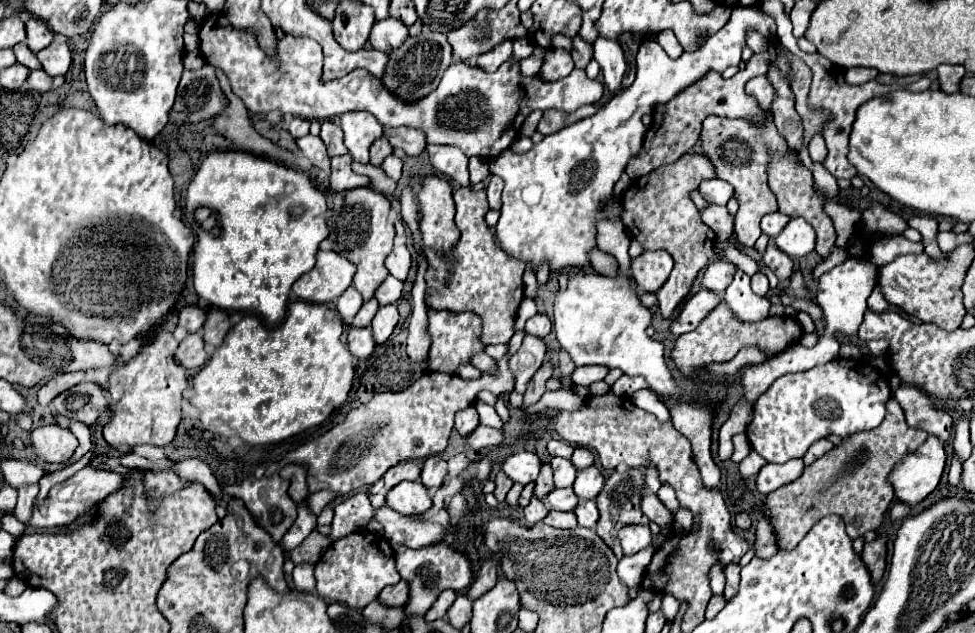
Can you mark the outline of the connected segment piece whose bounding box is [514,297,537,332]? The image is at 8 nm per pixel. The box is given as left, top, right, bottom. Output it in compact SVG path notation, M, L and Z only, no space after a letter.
M525 297L518 309L514 331L524 331L526 320L537 313L537 306L532 298Z

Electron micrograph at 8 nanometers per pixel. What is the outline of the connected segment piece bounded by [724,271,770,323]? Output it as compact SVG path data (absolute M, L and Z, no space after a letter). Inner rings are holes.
M738 271L734 275L734 281L726 287L724 301L740 321L752 323L752 321L762 321L770 315L768 313L770 301L766 297L758 297L752 293L748 285L748 275L742 271Z

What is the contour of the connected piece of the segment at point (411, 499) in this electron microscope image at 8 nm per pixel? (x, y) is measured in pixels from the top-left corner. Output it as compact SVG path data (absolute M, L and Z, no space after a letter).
M402 481L388 491L386 505L402 515L416 515L430 509L432 499L420 481Z

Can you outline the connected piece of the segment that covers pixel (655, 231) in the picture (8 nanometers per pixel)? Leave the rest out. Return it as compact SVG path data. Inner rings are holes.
M684 153L676 163L662 165L652 173L632 181L622 195L622 223L644 249L666 249L674 257L674 269L668 281L658 289L658 307L664 319L670 319L680 301L690 293L698 273L708 265L708 253L714 245L712 229L702 223L700 211L690 199L690 193L704 179L714 179L716 169L704 153Z

